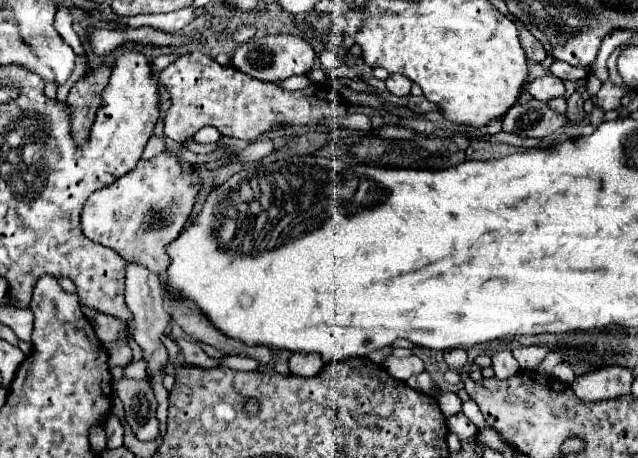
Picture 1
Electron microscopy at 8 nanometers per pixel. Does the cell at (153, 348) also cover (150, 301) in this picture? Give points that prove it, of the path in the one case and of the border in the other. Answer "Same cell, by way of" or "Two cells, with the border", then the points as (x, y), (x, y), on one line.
Same cell, by way of (146, 325)

